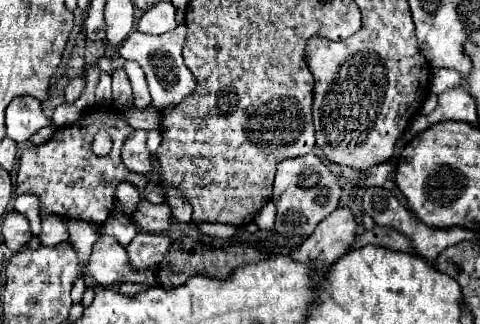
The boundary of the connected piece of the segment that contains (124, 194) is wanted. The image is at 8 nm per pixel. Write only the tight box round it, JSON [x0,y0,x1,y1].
[116,183,140,215]

